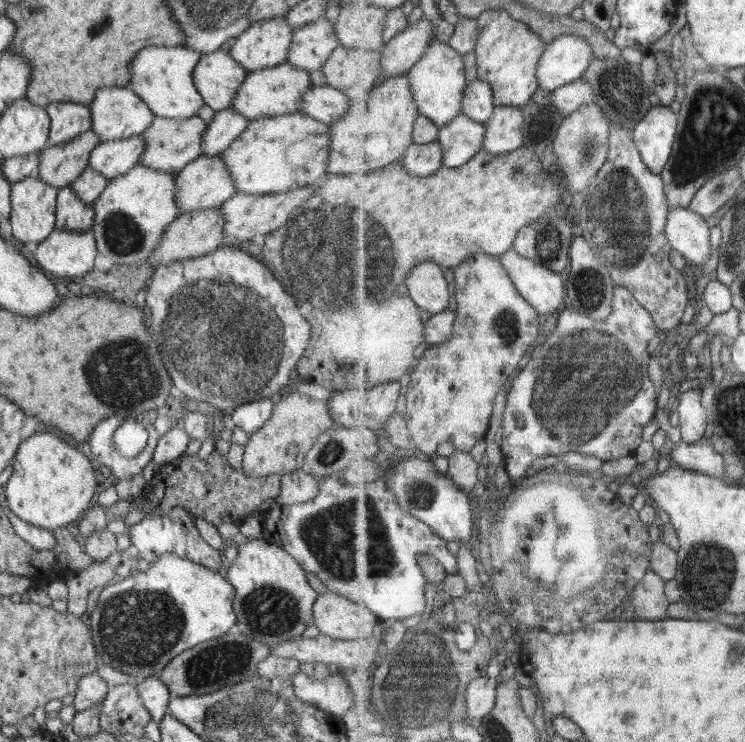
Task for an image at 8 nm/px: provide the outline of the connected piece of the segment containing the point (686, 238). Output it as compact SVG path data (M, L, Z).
M676 207L670 213L667 233L674 248L684 253L694 264L704 265L712 256L712 232L708 217L691 207Z

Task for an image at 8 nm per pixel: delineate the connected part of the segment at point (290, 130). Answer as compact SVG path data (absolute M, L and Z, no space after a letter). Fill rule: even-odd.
M299 111L250 121L244 132L221 152L237 194L264 196L316 183L327 174L330 132L329 125Z

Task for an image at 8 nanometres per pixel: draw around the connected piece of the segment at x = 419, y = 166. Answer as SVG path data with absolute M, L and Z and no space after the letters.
M439 140L428 144L415 142L402 161L414 174L432 176L446 166L446 150Z

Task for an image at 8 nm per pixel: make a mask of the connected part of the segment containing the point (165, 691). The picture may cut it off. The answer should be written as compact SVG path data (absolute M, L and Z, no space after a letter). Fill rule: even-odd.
M148 677L135 682L138 694L151 718L159 723L169 713L169 699L172 696L169 688L159 677Z

